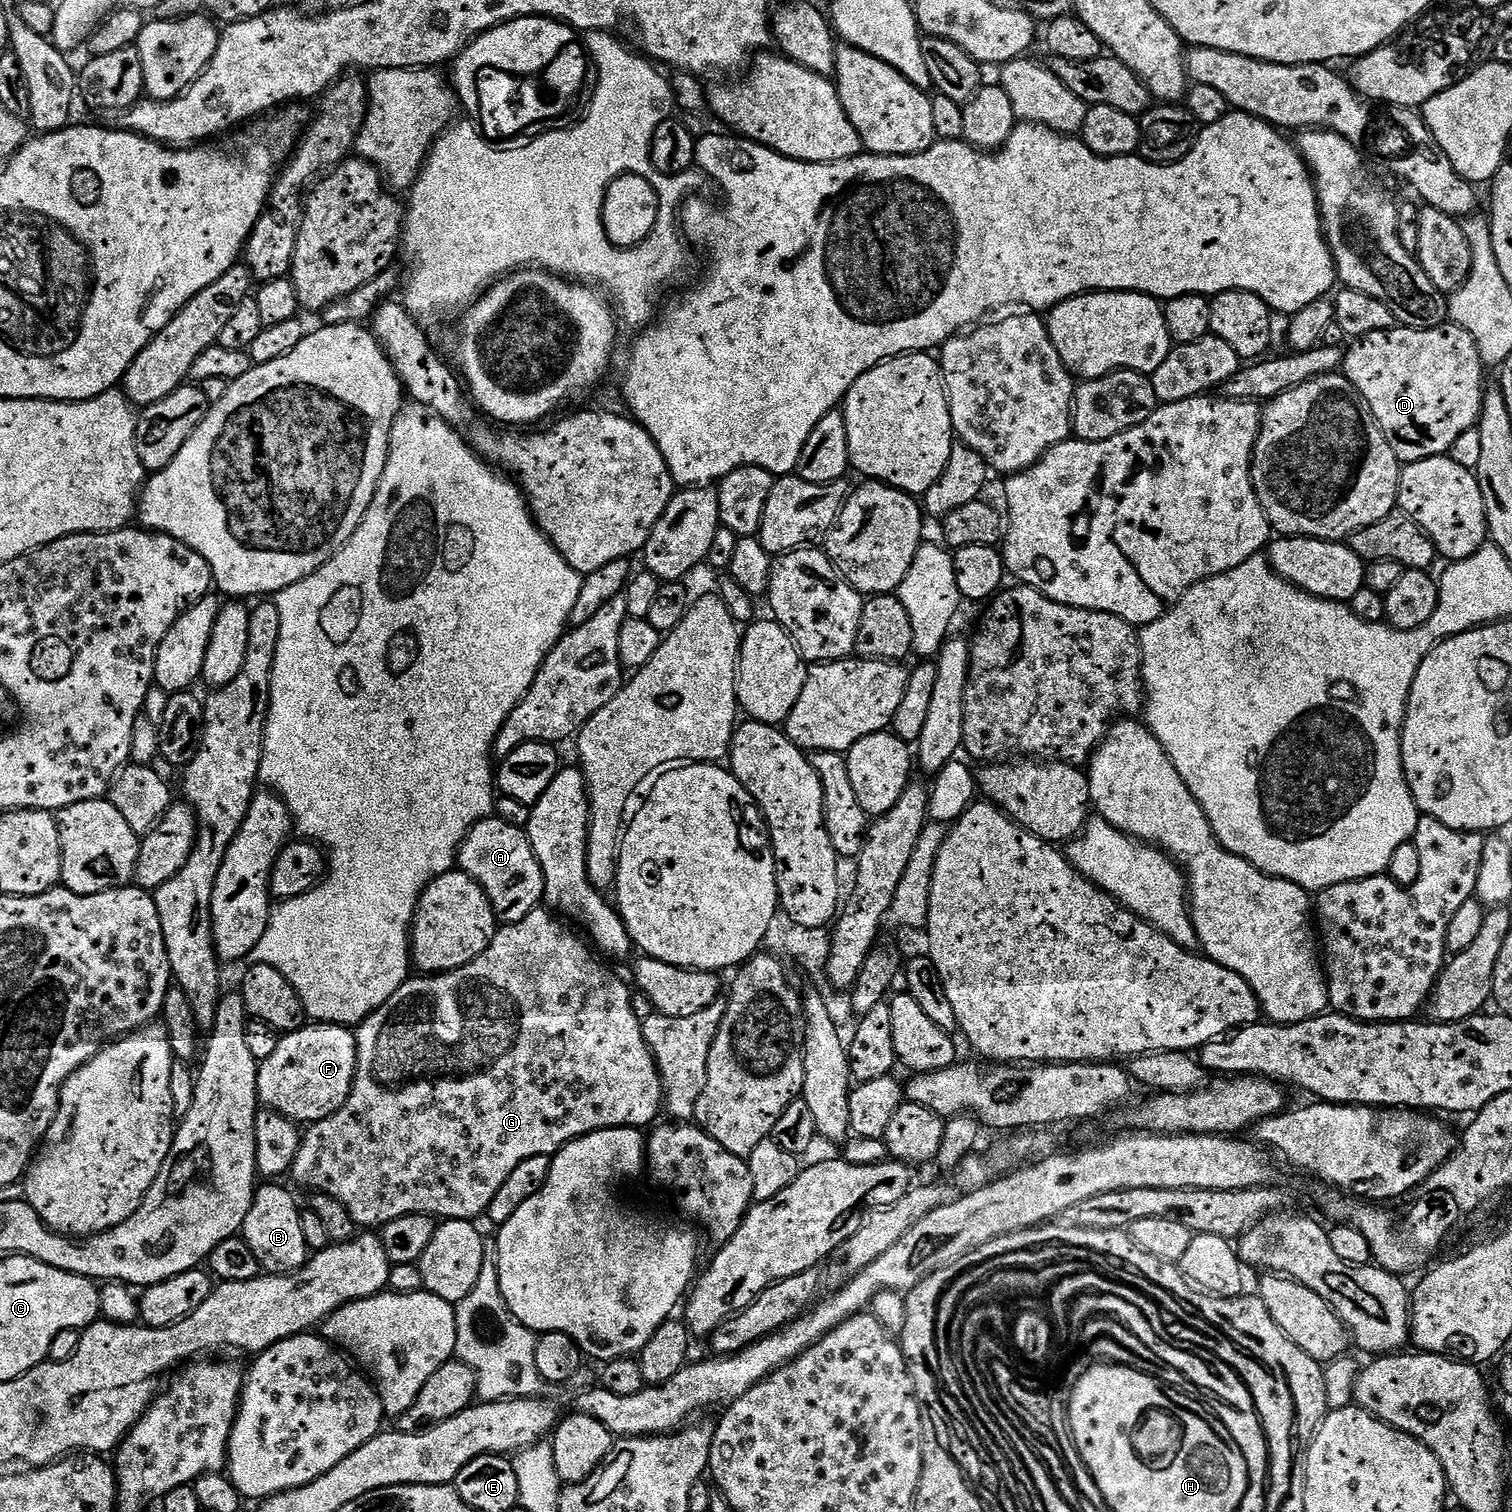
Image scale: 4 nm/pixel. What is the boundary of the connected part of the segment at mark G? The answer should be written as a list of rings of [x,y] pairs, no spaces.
[[[541,906],[530,910],[530,914],[526,914],[526,918],[522,918],[522,922],[514,922],[513,924],[505,924],[497,927],[490,946],[486,950],[482,950],[482,954],[478,954],[478,958],[474,958],[474,962],[470,962],[458,970],[437,972],[435,974],[416,974],[405,980],[404,985],[398,990],[394,990],[394,994],[390,994],[390,998],[381,1008],[374,1010],[374,1014],[367,1016],[355,1029],[356,1077],[352,1083],[350,1098],[333,1116],[325,1120],[319,1120],[318,1123],[311,1125],[311,1127],[303,1133],[300,1149],[292,1163],[291,1179],[296,1179],[302,1187],[308,1188],[307,1190],[321,1192],[330,1198],[336,1198],[342,1206],[346,1206],[346,1210],[350,1214],[352,1221],[354,1221],[357,1226],[363,1226],[368,1230],[379,1229],[383,1225],[394,1222],[394,1218],[402,1218],[410,1214],[422,1214],[423,1216],[443,1218],[444,1220],[475,1221],[477,1219],[476,1216],[483,1217],[485,1213],[487,1213],[490,1202],[494,1202],[494,1194],[498,1194],[498,1189],[501,1188],[502,1182],[506,1182],[506,1178],[510,1178],[510,1174],[513,1170],[522,1162],[526,1162],[526,1158],[538,1158],[539,1156],[551,1158],[555,1156],[560,1149],[565,1148],[570,1141],[577,1140],[580,1136],[585,1136],[598,1130],[606,1130],[607,1128],[643,1129],[645,1127],[644,1124],[649,1123],[648,1125],[651,1125],[653,1123],[651,1120],[654,1119],[656,1115],[661,1115],[662,1112],[664,1083],[660,1080],[660,1072],[656,1068],[656,1060],[653,1058],[650,1046],[644,1037],[644,1025],[638,1018],[634,1018],[634,1010],[632,1009],[633,989],[631,987],[627,988],[627,986],[603,964],[605,961],[601,959],[587,943],[584,945],[571,930],[573,931],[563,919],[557,918],[547,907]]]

